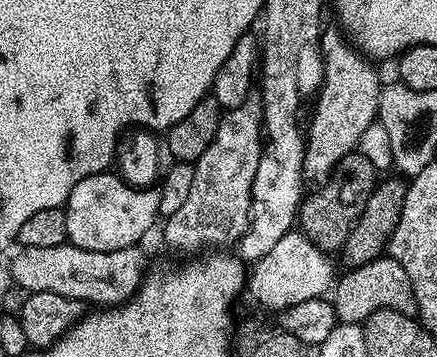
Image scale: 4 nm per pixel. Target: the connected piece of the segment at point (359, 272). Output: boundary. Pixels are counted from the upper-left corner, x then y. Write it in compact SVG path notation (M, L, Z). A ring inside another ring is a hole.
M383 257L373 259L359 267L349 268L347 275L339 274L332 287L332 302L339 323L365 324L372 313L380 309L392 309L396 313L417 316L420 304L414 295L414 283L404 273L404 265L400 261Z

